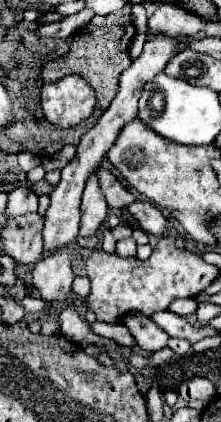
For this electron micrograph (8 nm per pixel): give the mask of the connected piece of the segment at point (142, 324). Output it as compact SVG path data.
M130 317L130 321L126 321L126 327L130 329L138 347L148 353L156 353L168 345L170 335L150 317Z

